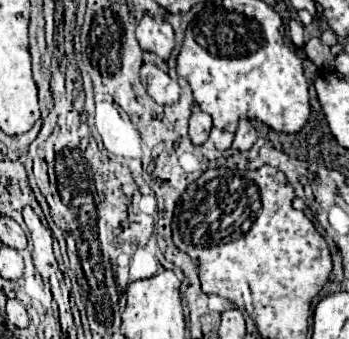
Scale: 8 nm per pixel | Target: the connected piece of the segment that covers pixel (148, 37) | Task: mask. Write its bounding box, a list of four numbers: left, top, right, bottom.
[136,16,174,60]

